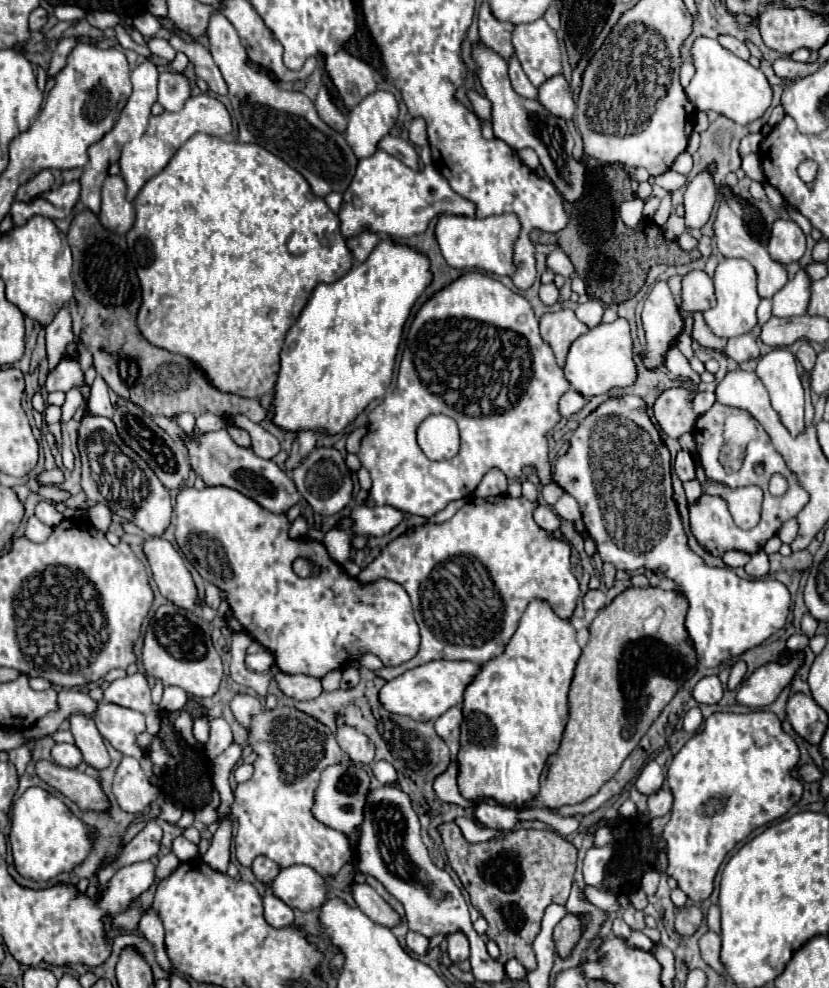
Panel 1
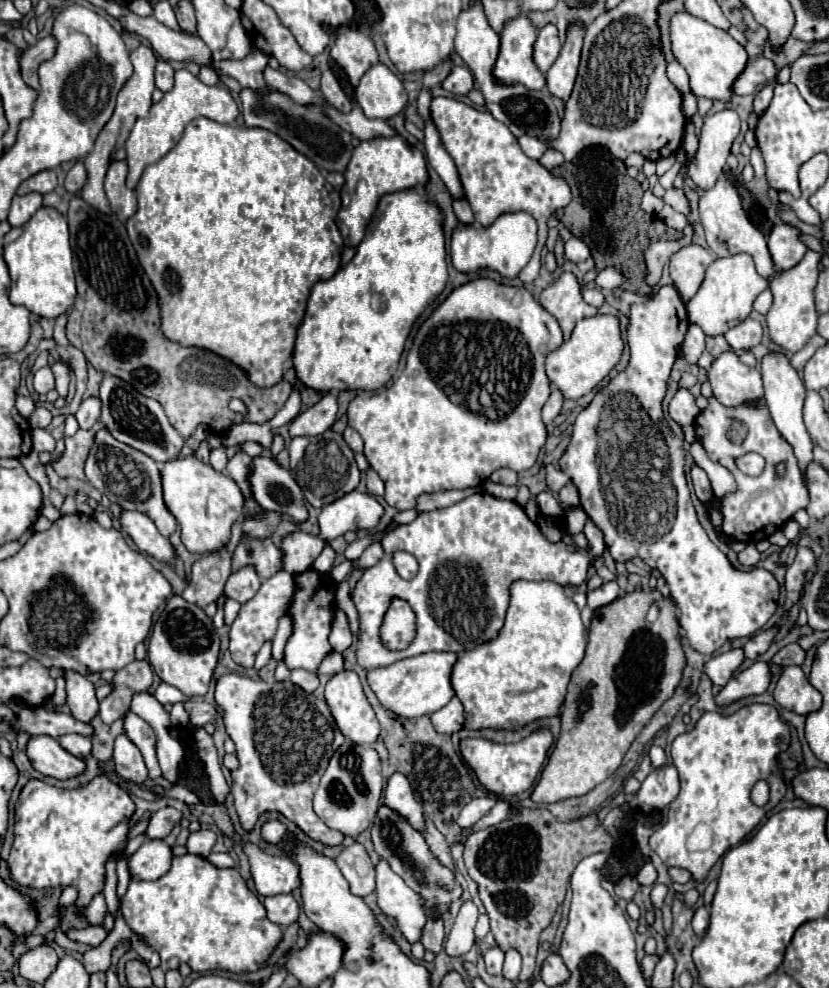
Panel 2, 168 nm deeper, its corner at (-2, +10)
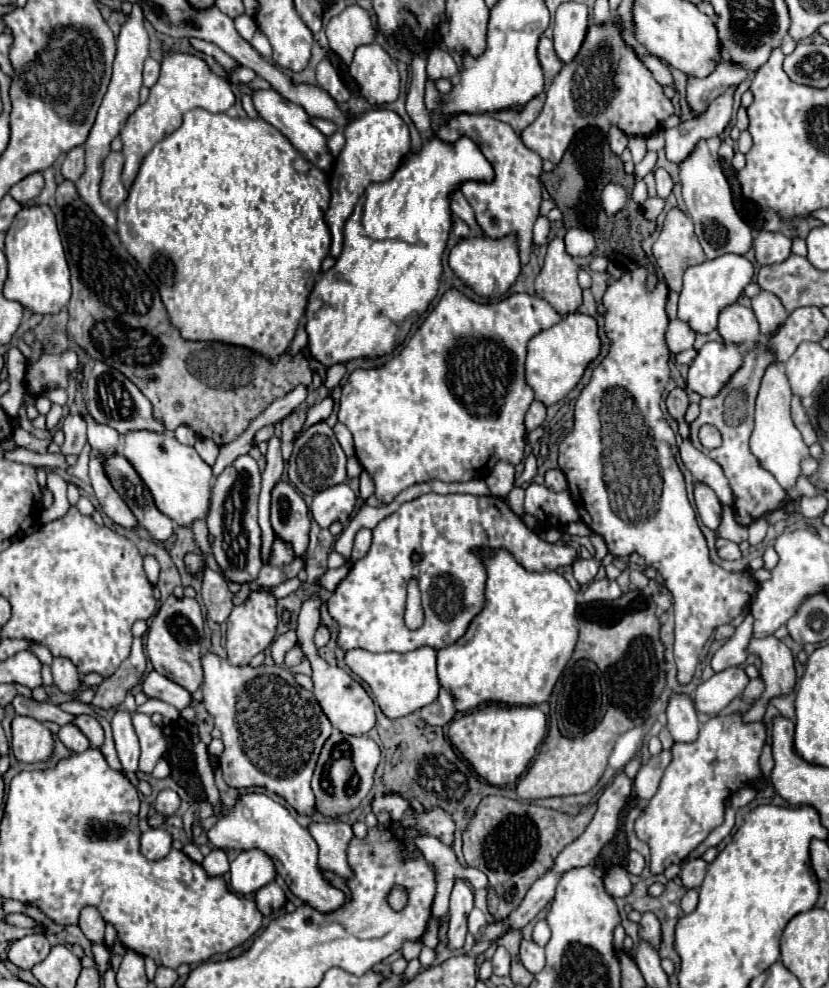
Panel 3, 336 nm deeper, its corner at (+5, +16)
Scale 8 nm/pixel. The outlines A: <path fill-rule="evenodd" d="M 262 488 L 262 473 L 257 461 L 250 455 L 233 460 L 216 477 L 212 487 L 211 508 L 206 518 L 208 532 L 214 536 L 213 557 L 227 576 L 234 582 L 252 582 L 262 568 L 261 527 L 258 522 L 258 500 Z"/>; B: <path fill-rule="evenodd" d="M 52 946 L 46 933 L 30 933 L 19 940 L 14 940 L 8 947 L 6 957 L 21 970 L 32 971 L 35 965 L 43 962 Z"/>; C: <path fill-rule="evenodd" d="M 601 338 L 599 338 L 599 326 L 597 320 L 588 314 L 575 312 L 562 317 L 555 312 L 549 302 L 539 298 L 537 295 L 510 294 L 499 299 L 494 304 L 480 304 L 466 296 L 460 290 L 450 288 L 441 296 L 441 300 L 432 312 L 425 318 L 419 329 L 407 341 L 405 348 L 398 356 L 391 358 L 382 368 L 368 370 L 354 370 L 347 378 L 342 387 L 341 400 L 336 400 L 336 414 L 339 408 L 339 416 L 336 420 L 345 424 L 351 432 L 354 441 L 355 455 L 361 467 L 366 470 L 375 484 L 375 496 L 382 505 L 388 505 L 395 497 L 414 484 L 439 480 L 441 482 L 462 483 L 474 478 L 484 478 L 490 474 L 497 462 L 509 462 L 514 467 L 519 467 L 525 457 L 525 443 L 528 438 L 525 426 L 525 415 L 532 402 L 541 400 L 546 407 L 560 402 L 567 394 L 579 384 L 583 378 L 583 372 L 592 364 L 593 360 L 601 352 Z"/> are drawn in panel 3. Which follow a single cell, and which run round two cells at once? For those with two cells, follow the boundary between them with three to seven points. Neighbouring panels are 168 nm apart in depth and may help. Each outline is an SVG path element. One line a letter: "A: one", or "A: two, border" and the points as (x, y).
A: one
B: one
C: two, border (562, 317), (558, 322), (537, 333), (527, 344), (524, 378), (534, 391), (536, 398)

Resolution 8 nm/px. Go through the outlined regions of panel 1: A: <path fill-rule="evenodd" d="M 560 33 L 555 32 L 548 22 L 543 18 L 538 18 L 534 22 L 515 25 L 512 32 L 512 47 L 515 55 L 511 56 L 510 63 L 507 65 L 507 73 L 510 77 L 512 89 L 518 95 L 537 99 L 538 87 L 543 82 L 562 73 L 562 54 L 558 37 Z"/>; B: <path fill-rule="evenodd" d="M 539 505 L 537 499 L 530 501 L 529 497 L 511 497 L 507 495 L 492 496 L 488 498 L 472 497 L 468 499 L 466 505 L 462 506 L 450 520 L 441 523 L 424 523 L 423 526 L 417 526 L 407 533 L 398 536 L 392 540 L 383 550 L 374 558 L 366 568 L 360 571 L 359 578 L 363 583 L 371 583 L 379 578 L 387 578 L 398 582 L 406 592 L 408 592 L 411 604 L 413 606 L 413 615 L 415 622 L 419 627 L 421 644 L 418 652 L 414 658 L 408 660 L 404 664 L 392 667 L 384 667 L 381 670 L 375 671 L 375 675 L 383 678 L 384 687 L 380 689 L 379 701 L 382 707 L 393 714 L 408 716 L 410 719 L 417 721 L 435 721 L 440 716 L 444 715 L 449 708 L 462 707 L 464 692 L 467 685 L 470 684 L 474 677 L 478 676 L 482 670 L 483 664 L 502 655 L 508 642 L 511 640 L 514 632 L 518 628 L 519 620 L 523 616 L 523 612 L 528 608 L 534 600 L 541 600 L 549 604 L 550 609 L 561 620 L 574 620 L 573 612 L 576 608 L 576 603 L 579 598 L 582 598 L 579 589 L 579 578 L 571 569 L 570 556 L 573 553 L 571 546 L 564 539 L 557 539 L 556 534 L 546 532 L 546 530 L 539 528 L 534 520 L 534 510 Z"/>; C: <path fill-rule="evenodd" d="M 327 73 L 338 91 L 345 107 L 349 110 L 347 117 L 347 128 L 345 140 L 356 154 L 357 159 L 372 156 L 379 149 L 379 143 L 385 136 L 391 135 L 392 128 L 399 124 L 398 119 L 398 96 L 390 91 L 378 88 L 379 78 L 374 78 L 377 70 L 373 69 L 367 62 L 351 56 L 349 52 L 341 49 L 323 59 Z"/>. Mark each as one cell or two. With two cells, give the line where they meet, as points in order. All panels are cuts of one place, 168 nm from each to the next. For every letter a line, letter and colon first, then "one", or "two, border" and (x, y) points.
A: two, border (516, 55), (517, 62), (523, 69), (527, 79), (536, 89)
B: two, border (480, 666), (477, 663), (466, 660), (432, 659), (385, 681)
C: two, border (377, 87), (363, 98), (349, 111)

